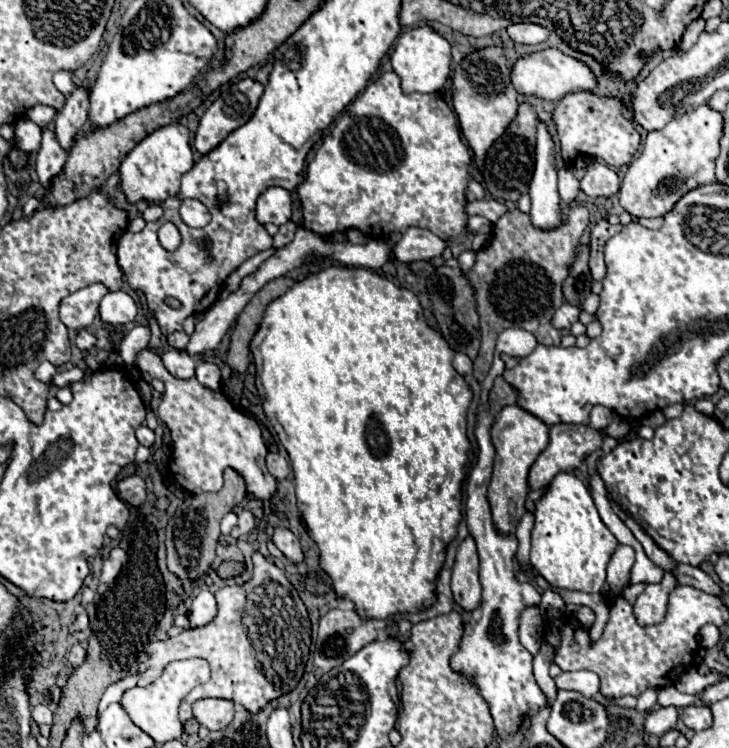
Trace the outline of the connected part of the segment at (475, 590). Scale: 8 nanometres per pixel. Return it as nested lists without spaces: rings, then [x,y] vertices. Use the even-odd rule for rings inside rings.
[[[468,536],[460,546],[456,554],[456,564],[452,570],[452,592],[454,600],[462,606],[462,610],[472,610],[480,602],[480,582],[478,582],[478,552],[476,542],[472,536]]]

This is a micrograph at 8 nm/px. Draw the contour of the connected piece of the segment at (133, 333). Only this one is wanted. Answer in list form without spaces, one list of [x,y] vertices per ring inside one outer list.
[[[136,326],[134,330],[130,330],[124,336],[118,354],[122,356],[122,360],[128,366],[134,366],[136,364],[136,354],[148,348],[148,340],[150,340],[150,328],[148,326]]]

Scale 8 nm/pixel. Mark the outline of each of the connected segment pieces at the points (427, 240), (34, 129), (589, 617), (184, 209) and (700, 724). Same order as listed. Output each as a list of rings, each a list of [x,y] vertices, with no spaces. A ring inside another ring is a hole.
[[[410,228],[402,240],[394,246],[394,256],[400,262],[414,262],[414,260],[432,260],[442,256],[446,242],[424,228]]]
[[[16,120],[16,126],[14,126],[14,144],[24,150],[24,152],[38,152],[40,148],[40,126],[36,126],[34,122],[30,120]]]
[[[580,606],[580,610],[576,612],[576,620],[580,622],[580,626],[592,628],[592,624],[594,624],[594,612],[588,606]]]
[[[185,199],[180,206],[182,220],[192,228],[204,228],[210,222],[210,212],[200,201]]]
[[[686,706],[684,708],[684,724],[694,732],[708,728],[712,724],[712,712],[706,706]]]

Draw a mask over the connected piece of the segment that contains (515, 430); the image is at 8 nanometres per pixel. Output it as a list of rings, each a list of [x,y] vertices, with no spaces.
[[[518,404],[504,406],[500,414],[496,416],[492,428],[490,428],[492,444],[496,450],[494,456],[494,472],[492,472],[492,482],[488,488],[488,502],[492,508],[492,518],[496,528],[502,534],[510,534],[516,530],[522,514],[524,514],[524,500],[528,494],[528,470],[538,458],[538,454],[548,446],[548,426],[524,410]]]

